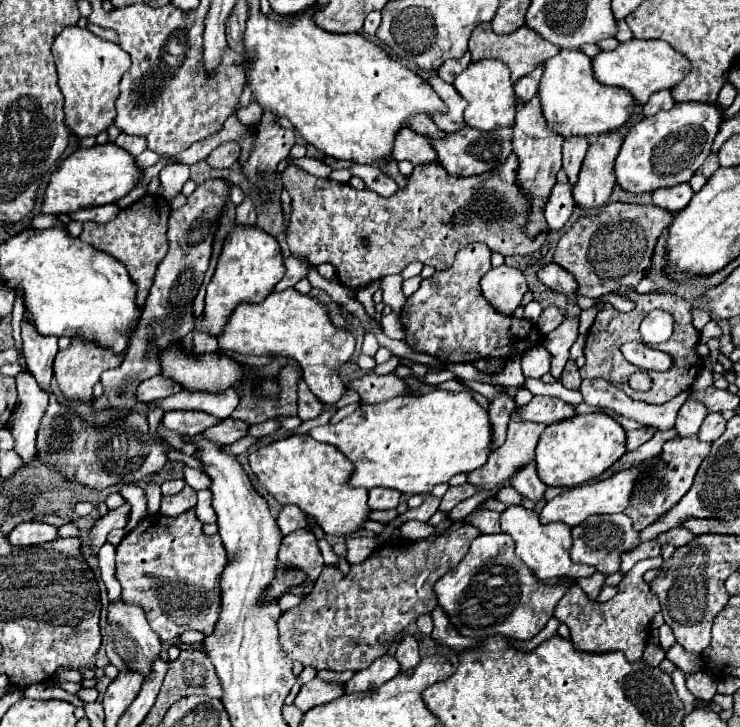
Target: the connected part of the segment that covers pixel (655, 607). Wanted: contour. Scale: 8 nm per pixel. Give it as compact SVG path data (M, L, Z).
M662 556L638 562L620 582L618 594L608 602L590 600L578 584L570 586L570 590L558 602L554 616L570 628L570 640L574 642L574 646L578 650L584 650L584 652L622 650L630 662L642 660L642 654L644 654L644 648L648 642L650 622L660 612L660 602L650 592L650 586L644 580L644 574L648 570L660 566L660 562L662 562Z

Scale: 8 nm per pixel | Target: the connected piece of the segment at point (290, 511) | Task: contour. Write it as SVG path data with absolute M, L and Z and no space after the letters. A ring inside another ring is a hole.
M284 506L280 516L278 516L278 526L282 536L288 536L290 532L298 530L298 528L308 528L306 524L306 514L298 508L298 506Z

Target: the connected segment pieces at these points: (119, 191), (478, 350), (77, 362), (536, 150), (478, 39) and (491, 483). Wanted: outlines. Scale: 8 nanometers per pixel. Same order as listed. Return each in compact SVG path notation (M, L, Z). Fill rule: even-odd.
M114 142L96 144L90 148L78 148L52 174L44 194L42 212L70 214L76 212L78 208L112 204L124 198L130 190L134 190L142 182L142 178L144 178L144 168L136 164L132 154L118 148Z
M480 242L462 248L446 272L434 272L434 276L422 280L420 288L406 298L400 320L406 332L406 344L412 350L428 354L442 364L456 364L482 358L510 358L544 342L534 322L502 314L482 296L480 280L492 268L490 254L490 248Z
M74 338L66 350L56 354L54 378L66 398L92 402L92 388L100 382L102 372L116 368L120 362L122 356L110 354L110 350L98 350L98 346Z
M534 96L528 102L518 102L516 104L516 122L512 128L512 148L514 154L520 160L520 170L518 170L518 184L522 186L522 190L526 194L532 196L532 214L530 214L530 222L526 226L526 234L528 236L536 236L540 230L546 230L548 224L544 222L544 214L542 208L550 196L552 186L556 184L556 174L562 168L562 142L564 138L556 132L550 130L544 114L542 114L542 106L538 96Z
M482 24L470 36L470 54L472 54L472 60L482 60L482 58L502 60L512 72L512 82L518 82L522 76L530 74L530 70L536 64L542 64L554 54L558 54L558 46L550 46L550 42L546 42L538 32L530 30L528 26L520 26L516 32L508 36L500 36L490 28L490 24Z
M512 420L508 424L506 442L488 456L488 462L486 466L482 466L482 470L474 470L468 476L468 482L482 486L486 490L492 490L496 484L506 486L514 470L518 470L520 466L534 458L536 444L544 428L546 426L542 424Z

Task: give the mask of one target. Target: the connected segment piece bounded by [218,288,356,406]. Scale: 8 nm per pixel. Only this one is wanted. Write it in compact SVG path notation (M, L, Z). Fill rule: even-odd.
M290 288L272 292L258 304L238 304L218 334L218 344L222 350L232 350L242 356L292 356L304 368L304 382L312 394L322 404L334 406L346 394L338 368L350 360L356 342L350 332L332 326L324 304Z

